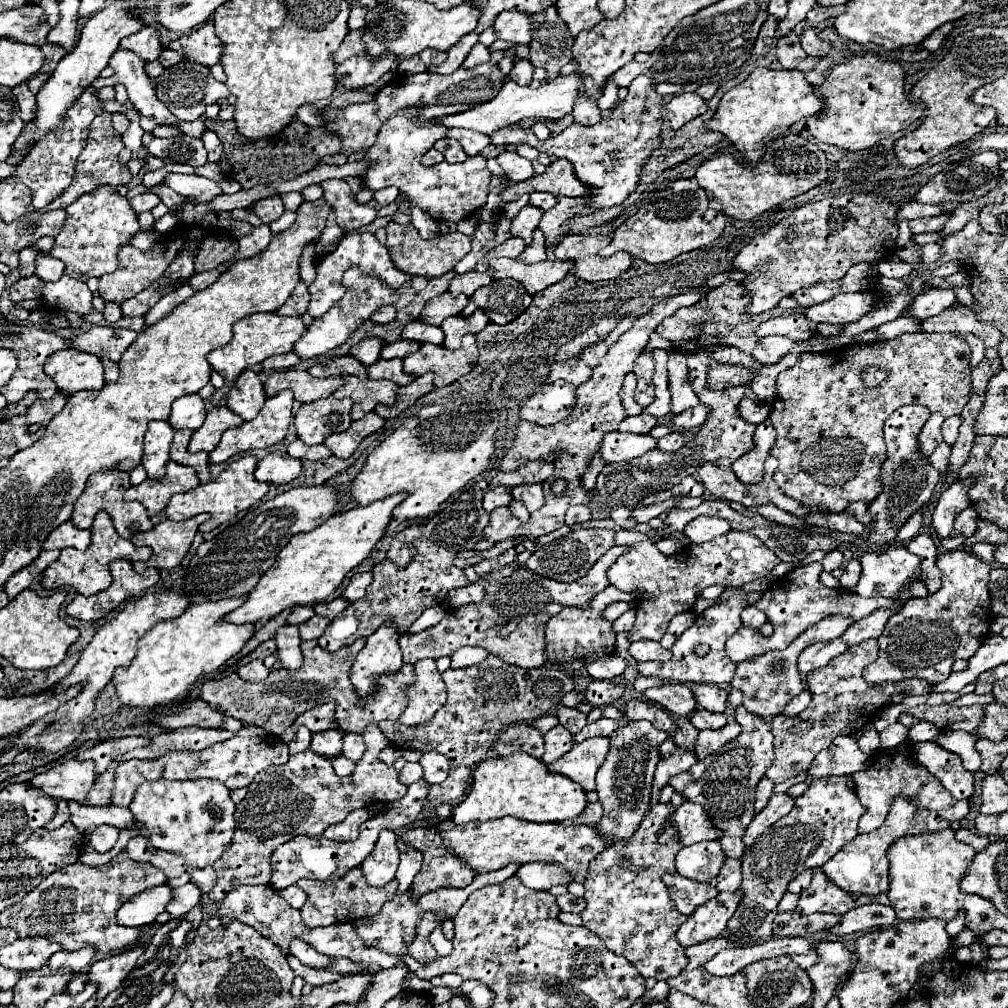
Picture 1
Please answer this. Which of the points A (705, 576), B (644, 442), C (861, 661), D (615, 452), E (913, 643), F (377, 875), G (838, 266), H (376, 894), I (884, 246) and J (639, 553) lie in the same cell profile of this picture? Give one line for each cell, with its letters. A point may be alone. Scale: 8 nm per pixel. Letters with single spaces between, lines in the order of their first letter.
A J
B D
C
E
F
G I
H

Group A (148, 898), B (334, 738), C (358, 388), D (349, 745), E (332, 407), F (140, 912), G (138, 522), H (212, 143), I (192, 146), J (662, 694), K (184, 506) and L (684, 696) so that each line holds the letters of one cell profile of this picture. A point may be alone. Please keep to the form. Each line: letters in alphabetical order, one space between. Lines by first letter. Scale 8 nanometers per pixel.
A F
B
C
D
E
G
H
I
J L
K

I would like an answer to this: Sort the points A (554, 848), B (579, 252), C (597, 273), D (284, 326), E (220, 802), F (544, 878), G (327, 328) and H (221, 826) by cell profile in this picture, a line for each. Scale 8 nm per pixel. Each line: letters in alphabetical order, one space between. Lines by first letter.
A
B C
D
E H
F
G

